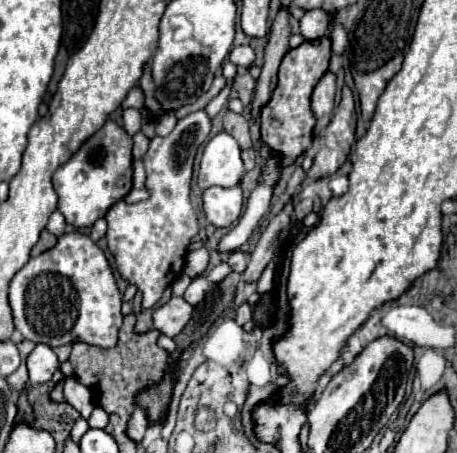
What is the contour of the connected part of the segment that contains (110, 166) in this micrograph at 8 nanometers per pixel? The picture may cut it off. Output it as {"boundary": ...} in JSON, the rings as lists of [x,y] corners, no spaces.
{"boundary":[[[106,121],[82,147],[52,175],[58,193],[58,211],[66,223],[80,229],[104,217],[108,209],[132,189],[132,137],[114,121]]]}

